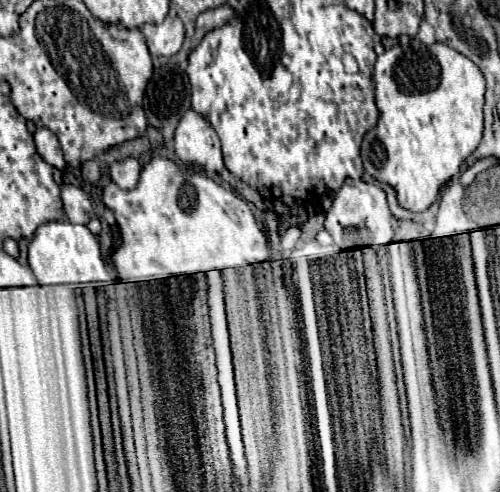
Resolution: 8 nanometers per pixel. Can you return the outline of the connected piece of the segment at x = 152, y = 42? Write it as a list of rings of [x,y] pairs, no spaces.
[[[166,16],[160,24],[144,24],[140,30],[148,40],[150,54],[176,54],[184,42],[184,24],[178,16]]]

